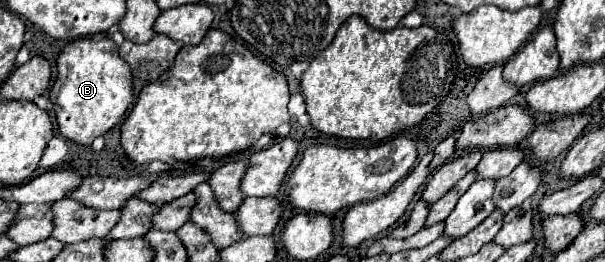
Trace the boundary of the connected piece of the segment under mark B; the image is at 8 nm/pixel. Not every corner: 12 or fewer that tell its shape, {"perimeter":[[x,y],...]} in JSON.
{"perimeter":[[111,37],[57,57],[49,99],[77,145],[115,127],[133,99]]}

